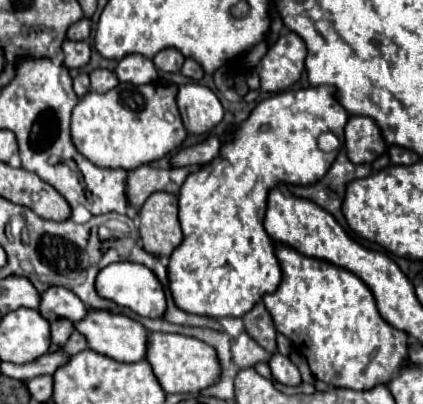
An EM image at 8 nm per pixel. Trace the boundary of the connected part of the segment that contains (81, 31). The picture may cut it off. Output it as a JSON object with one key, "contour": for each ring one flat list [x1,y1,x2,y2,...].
{"contour":[[83,17,83,19,79,19,75,25,71,25,71,29,67,31,67,37,73,39,73,41,87,39,89,33,91,33,91,27,93,27,93,21,91,21,89,17]]}

